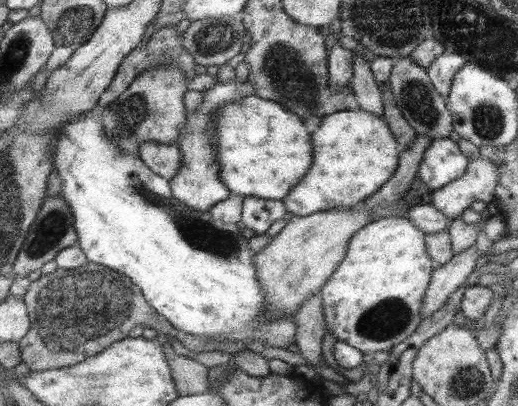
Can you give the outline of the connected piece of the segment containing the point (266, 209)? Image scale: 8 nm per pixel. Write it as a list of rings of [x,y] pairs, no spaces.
[[[256,196],[245,197],[243,204],[243,224],[254,234],[266,234],[270,226],[284,218],[289,209],[281,200],[264,200]]]

